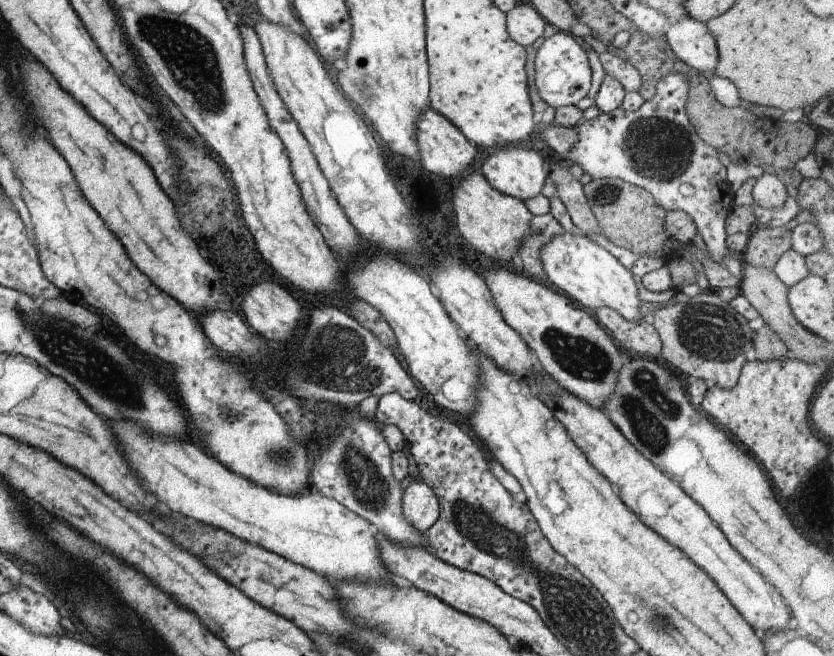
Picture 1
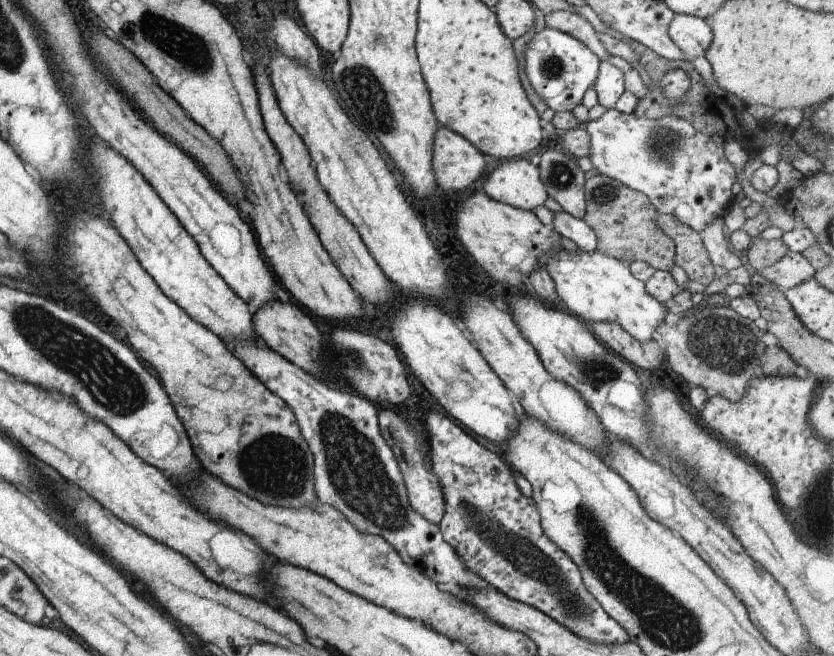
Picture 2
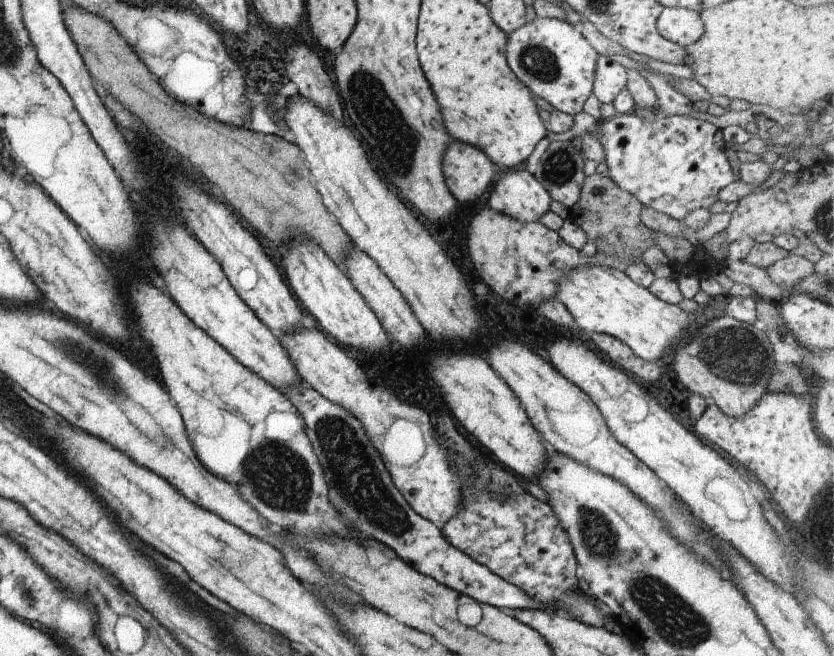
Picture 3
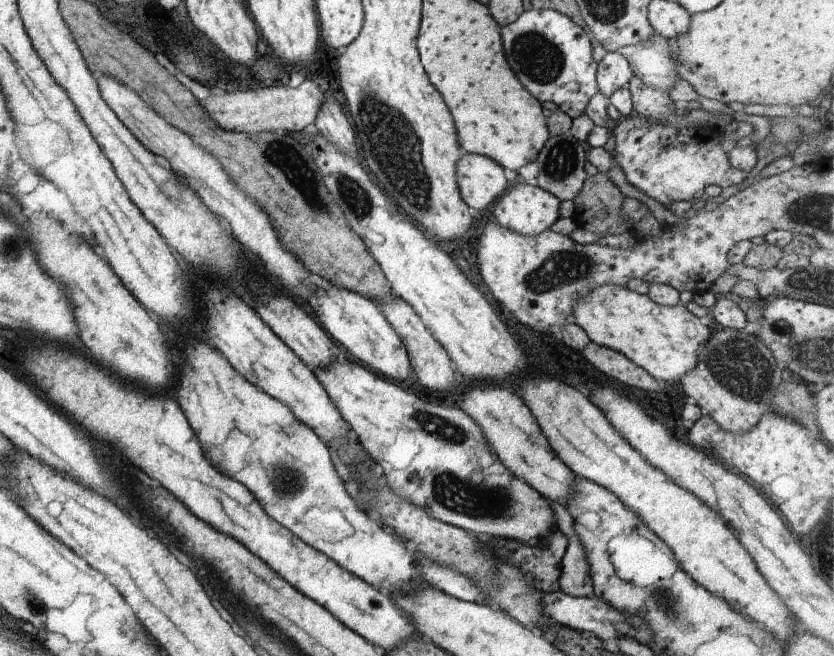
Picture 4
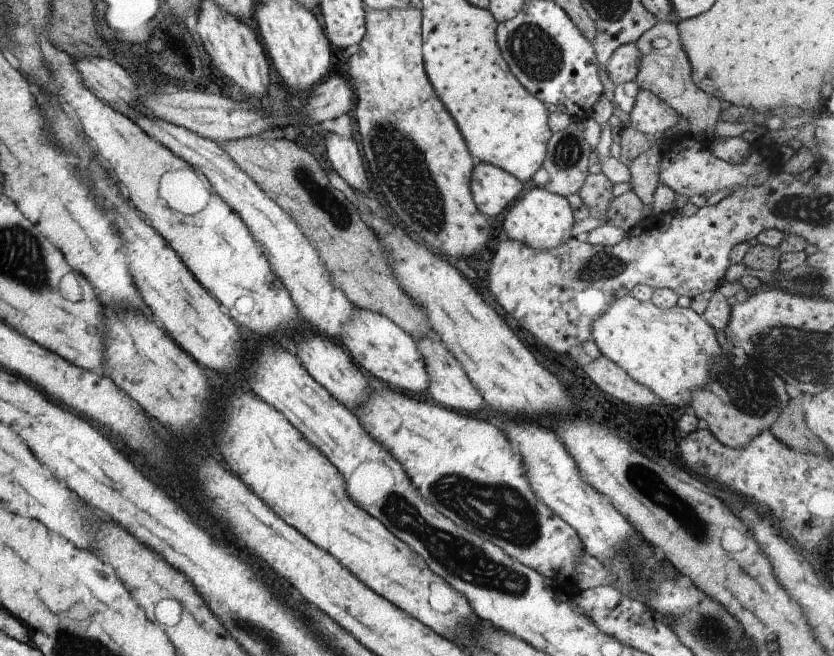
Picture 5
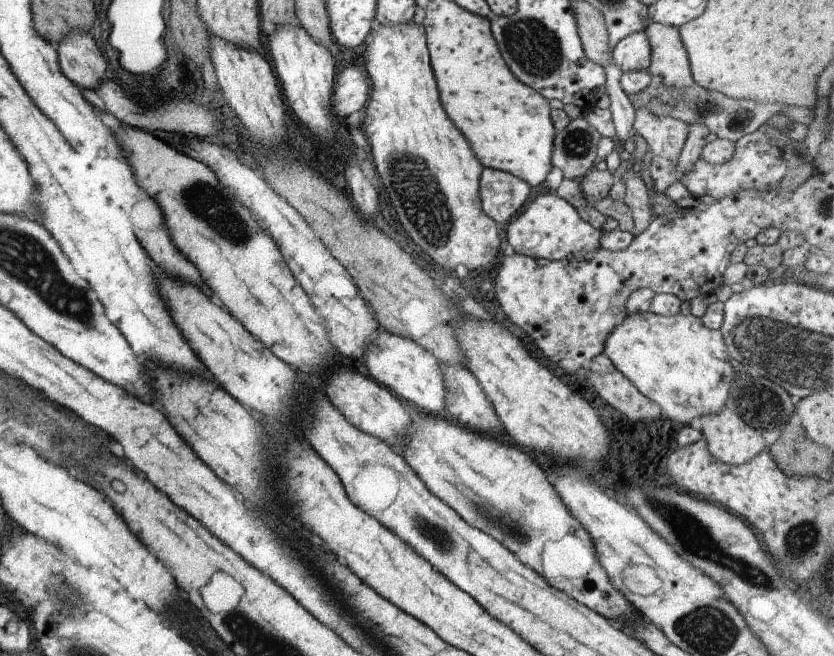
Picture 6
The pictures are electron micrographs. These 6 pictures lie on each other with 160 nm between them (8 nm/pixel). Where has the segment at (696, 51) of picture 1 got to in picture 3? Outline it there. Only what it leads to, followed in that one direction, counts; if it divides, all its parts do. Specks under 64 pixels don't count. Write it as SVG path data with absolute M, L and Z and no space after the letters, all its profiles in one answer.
M665 7L657 27L663 37L685 48L700 40L705 31L701 13L682 7Z

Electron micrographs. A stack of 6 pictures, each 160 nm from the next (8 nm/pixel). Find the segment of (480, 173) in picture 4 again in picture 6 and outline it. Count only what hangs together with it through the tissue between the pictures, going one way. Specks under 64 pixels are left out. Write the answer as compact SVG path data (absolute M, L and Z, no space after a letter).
M484 167L479 193L484 214L498 224L506 224L524 208L530 196L530 185L509 172Z

